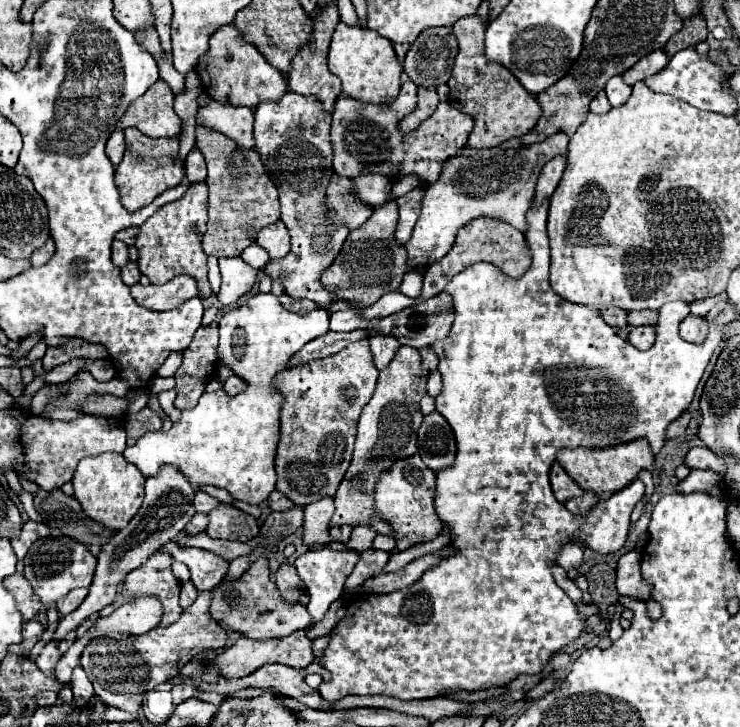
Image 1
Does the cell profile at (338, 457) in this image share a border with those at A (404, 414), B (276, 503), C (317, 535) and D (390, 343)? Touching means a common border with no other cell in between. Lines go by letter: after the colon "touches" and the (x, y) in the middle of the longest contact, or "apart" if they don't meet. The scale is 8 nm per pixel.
A: touches (355, 433)
B: touches (284, 495)
C: touches (318, 499)
D: touches (371, 355)

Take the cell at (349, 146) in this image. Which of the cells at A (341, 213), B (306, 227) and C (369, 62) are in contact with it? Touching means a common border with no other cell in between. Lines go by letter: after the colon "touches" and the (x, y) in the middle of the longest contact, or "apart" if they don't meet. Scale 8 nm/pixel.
A: touches (343, 176)
B: touches (331, 143)
C: touches (373, 102)

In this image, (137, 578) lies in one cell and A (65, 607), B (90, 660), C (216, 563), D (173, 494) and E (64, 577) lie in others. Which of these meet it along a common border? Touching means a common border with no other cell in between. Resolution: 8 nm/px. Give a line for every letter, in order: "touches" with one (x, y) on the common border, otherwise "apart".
A: apart
B: touches (172, 623)
C: touches (168, 553)
D: touches (140, 565)
E: apart

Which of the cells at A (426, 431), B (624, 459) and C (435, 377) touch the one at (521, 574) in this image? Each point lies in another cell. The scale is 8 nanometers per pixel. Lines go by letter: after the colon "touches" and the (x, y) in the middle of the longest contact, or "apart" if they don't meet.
A: touches (454, 438)
B: touches (606, 446)
C: touches (442, 384)

